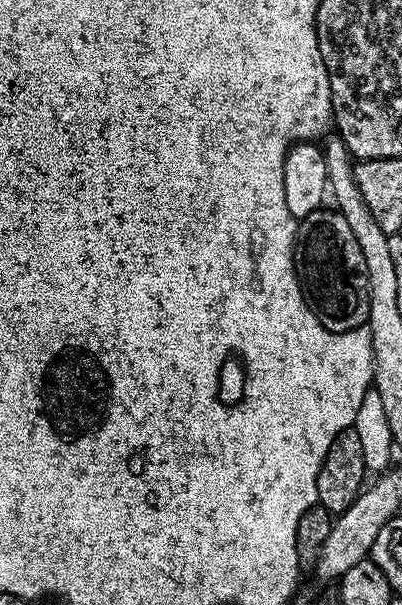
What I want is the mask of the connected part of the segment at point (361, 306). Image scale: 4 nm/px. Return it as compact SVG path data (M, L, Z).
M319 208L298 222L298 236L294 239L294 269L297 270L303 291L313 310L332 332L348 332L367 325L370 316L368 272L364 252L348 228L348 220L337 209Z

